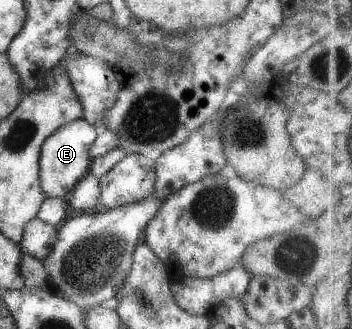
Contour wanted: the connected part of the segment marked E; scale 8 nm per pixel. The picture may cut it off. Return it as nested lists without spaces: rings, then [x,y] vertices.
[[[81,118],[61,125],[45,138],[40,146],[38,177],[41,190],[47,197],[66,199],[75,183],[89,172],[91,160],[88,150],[96,136],[93,125]]]

